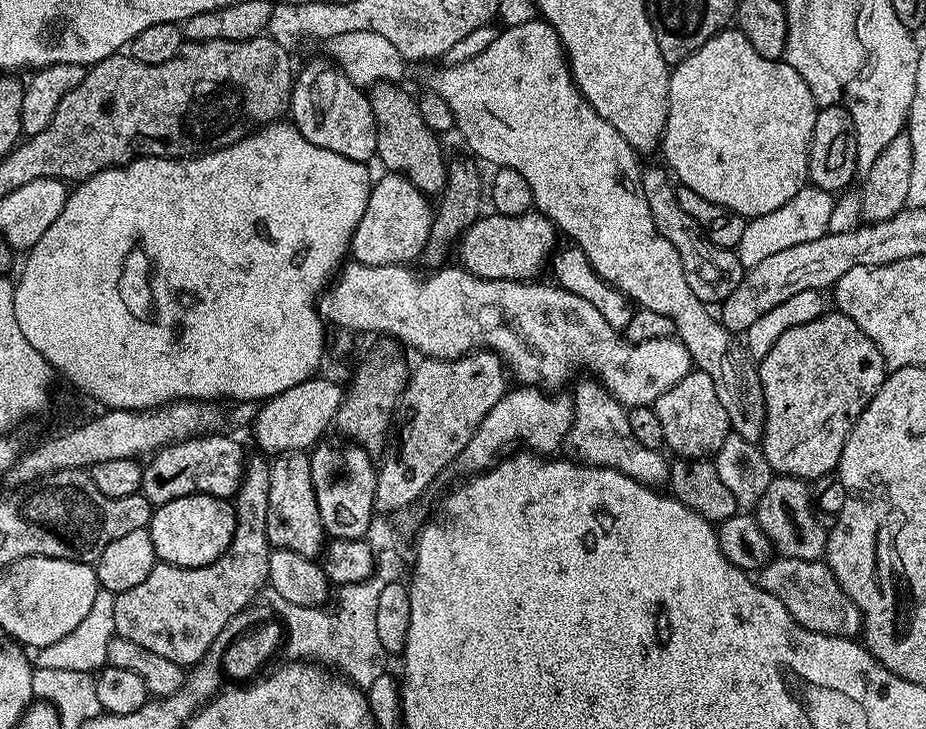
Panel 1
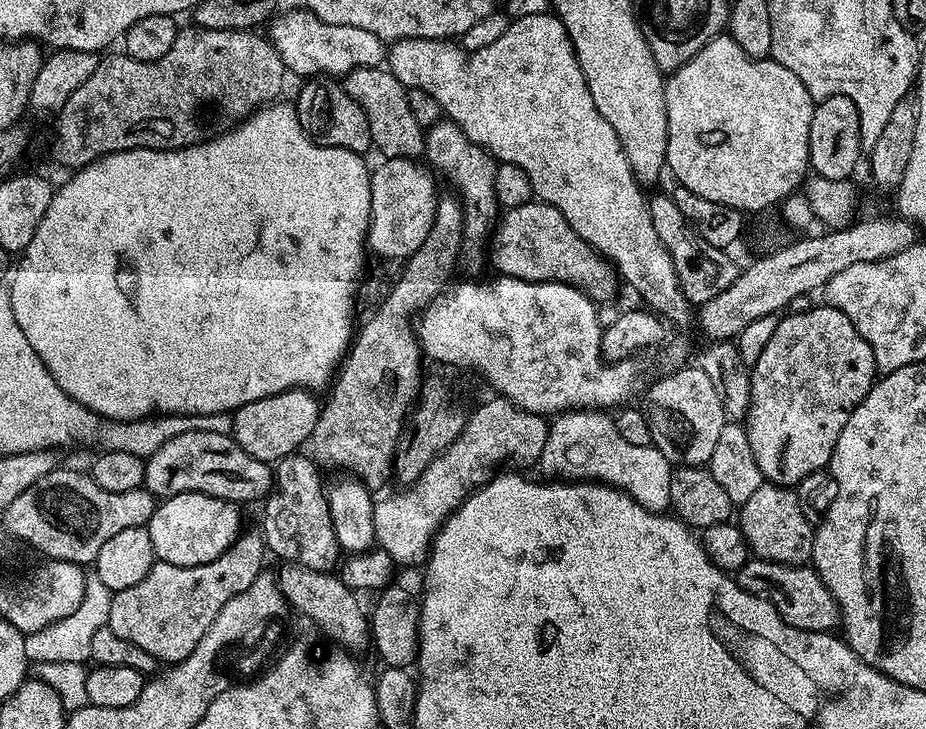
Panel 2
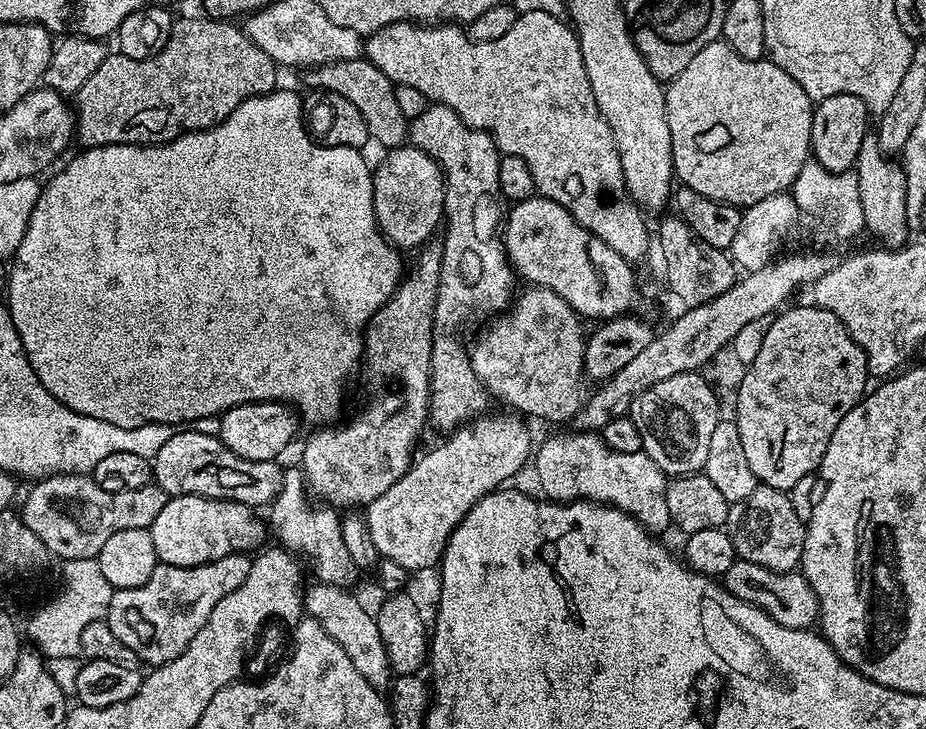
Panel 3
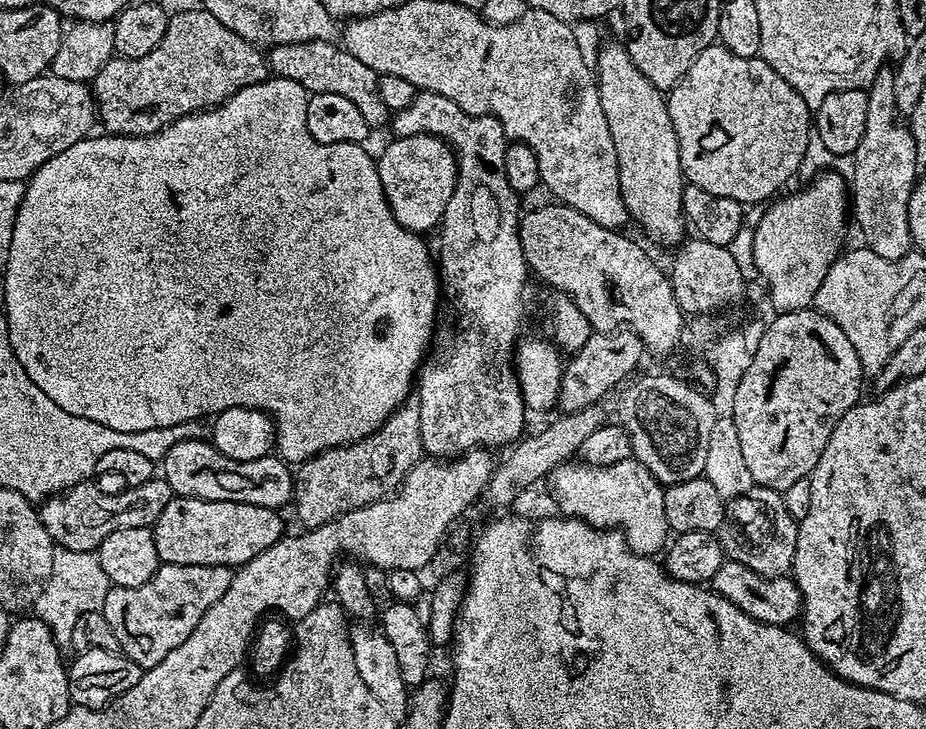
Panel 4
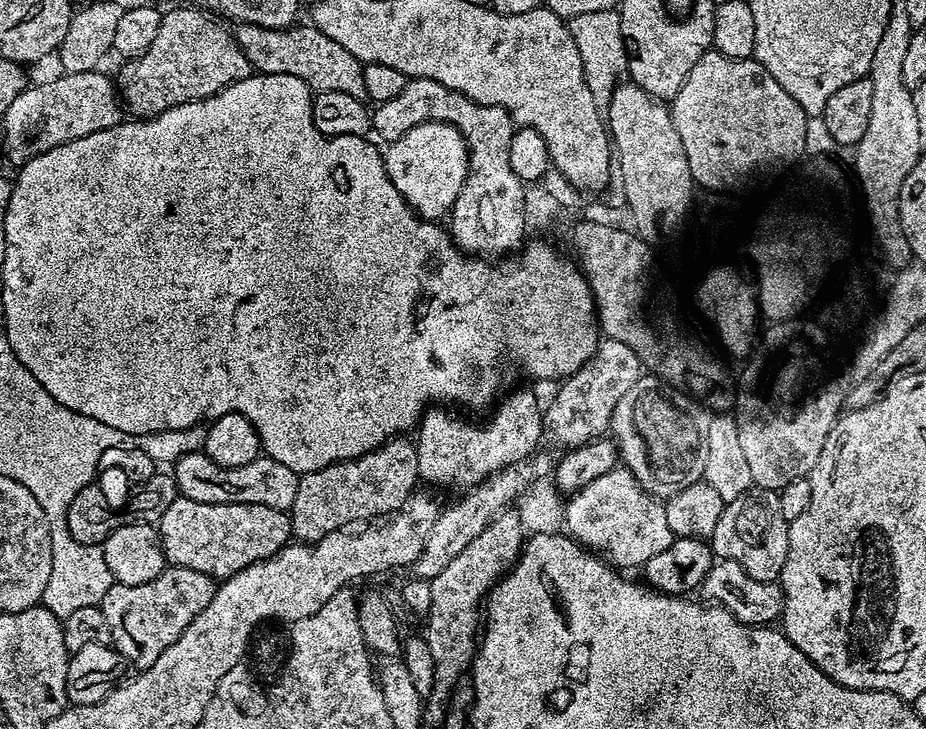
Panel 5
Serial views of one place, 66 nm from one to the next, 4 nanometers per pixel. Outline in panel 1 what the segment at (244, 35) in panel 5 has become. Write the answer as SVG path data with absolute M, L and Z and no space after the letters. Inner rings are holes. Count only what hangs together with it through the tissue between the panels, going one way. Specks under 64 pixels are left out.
M376 83L368 92L368 101L376 119L376 156L387 171L404 176L425 194L439 194L448 181L446 155L440 149L441 137L422 122L417 97L399 83Z

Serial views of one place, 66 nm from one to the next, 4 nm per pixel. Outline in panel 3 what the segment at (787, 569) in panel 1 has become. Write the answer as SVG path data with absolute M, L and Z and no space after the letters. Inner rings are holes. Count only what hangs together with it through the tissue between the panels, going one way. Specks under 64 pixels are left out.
M736 559L734 566L726 570L722 583L734 598L742 598L742 602L750 602L750 606L758 606L774 622L778 622L787 628L811 629L820 619L820 603L810 586L806 582L804 573L771 572L766 566L754 566L754 562Z

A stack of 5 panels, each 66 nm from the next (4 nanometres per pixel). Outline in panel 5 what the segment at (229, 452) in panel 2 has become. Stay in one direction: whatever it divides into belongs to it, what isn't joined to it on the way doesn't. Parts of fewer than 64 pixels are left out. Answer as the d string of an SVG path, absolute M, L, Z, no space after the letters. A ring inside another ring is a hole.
M204 451L188 453L174 464L176 491L185 500L210 502L211 504L253 504L270 506L274 510L291 513L294 497L298 494L300 476L290 466L274 462L266 455L260 455L246 466L218 466Z

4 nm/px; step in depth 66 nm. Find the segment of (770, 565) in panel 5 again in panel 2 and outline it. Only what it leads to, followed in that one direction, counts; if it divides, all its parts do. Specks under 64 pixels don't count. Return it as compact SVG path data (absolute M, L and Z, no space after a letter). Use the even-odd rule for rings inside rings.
M771 482L760 484L758 490L754 490L754 494L750 494L750 498L746 498L746 502L739 505L738 516L739 512L738 523L740 525L740 533L742 533L745 542L748 544L749 553L755 559L769 560L775 564L802 565L807 565L811 561L814 524L809 516L802 514L800 500L797 493L791 487Z

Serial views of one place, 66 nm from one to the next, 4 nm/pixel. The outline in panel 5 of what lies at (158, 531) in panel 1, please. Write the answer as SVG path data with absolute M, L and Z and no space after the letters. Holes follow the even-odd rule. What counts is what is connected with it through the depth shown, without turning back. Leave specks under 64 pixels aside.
M177 498L174 502L170 502L170 510L162 514L162 518L158 521L158 531L164 558L169 565L198 570L223 582L228 577L238 574L238 570L246 570L246 566L257 564L258 561L270 558L274 553L284 549L292 536L292 517L289 513L274 510L270 506L211 504Z

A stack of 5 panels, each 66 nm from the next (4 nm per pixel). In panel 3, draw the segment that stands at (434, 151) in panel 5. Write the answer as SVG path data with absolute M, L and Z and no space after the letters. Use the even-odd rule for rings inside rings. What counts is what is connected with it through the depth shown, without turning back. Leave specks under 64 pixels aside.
M401 146L391 149L387 155L388 157L380 165L375 165L372 177L372 184L376 188L374 192L376 220L380 223L381 232L388 237L390 243L401 250L407 248L416 250L437 235L444 219L444 172L440 169L439 162L420 148Z

